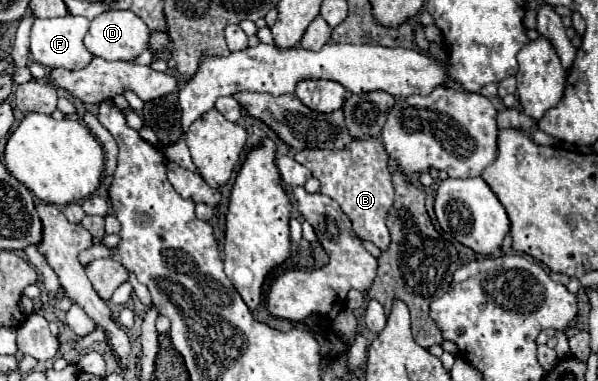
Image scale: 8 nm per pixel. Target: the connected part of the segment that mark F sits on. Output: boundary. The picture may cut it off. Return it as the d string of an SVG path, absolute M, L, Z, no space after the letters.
M62 16L62 18L50 18L50 20L36 18L30 30L30 54L34 62L46 68L66 68L66 70L86 68L86 64L90 64L90 60L94 58L82 44L82 38L88 32L88 26L90 26L90 20L82 16Z

